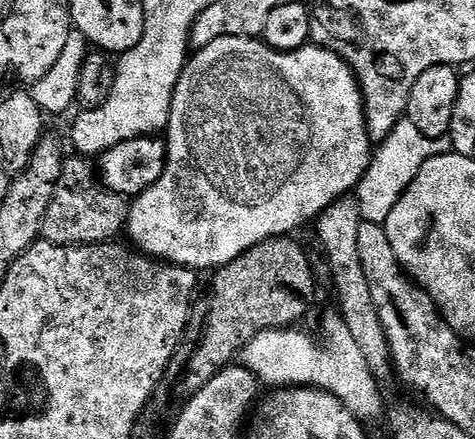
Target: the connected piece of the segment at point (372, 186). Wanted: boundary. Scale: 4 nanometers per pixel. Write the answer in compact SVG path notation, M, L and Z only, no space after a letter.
M400 120L394 130L384 139L378 150L372 155L370 166L355 187L355 197L359 206L360 217L371 224L384 225L393 206L400 200L401 194L412 184L413 178L420 173L421 166L431 156L440 156L454 149L452 136L447 133L437 138L428 138L421 134L411 120Z

